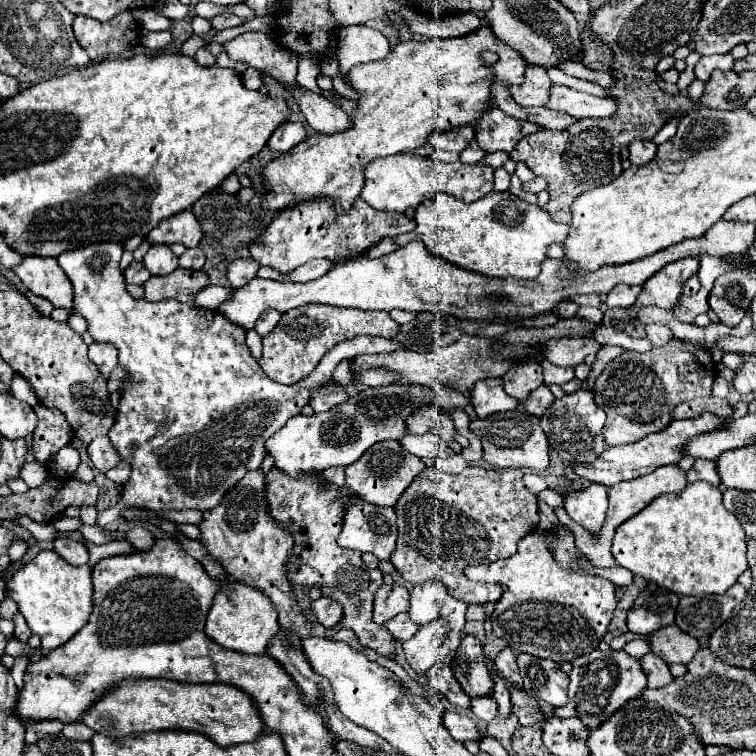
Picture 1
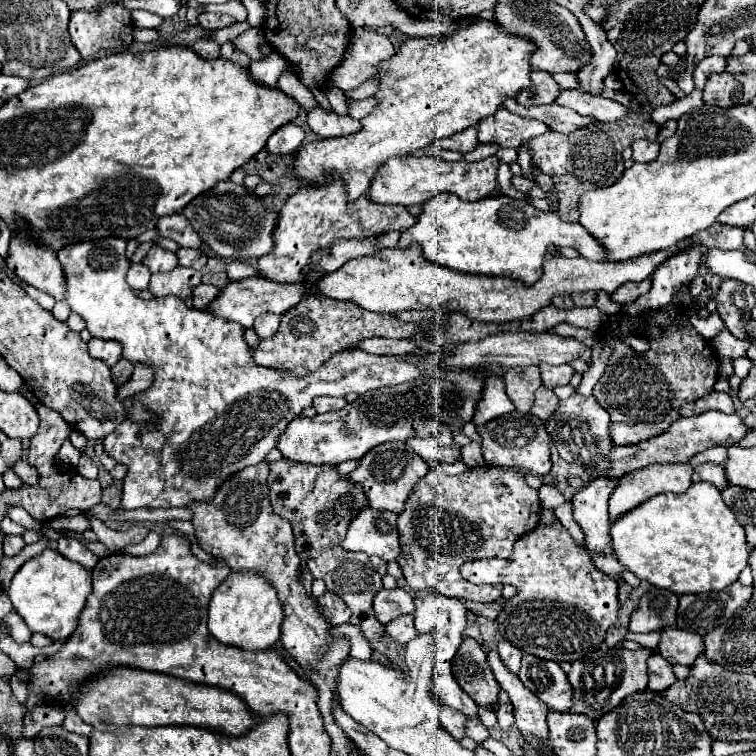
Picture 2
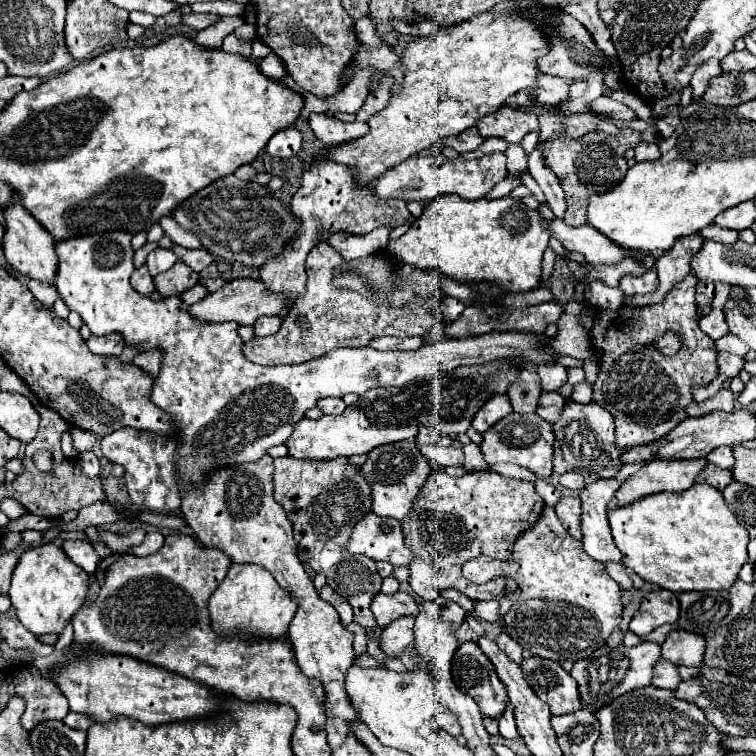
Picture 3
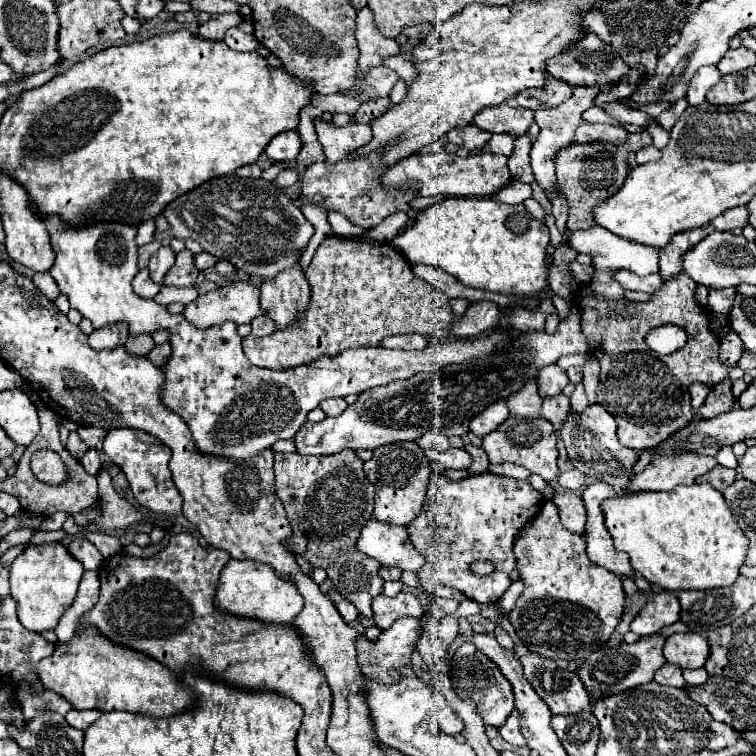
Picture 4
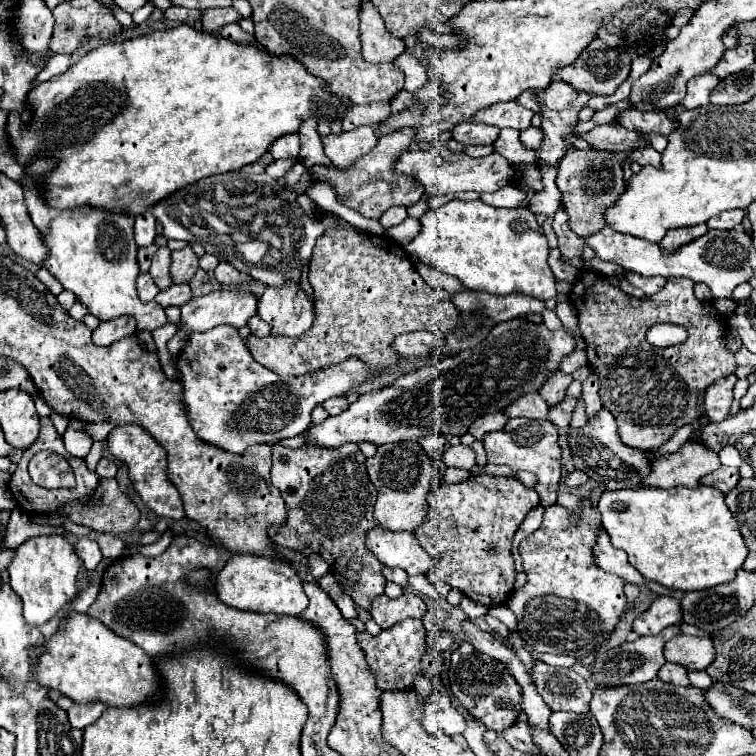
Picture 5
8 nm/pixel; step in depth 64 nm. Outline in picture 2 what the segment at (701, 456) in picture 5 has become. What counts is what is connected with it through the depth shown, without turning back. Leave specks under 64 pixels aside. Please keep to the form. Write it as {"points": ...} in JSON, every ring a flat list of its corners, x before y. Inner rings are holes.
{"points":[[652,464,650,468,632,472,618,482,610,496,610,524,656,494,686,492,692,484,690,478,692,468,688,464]]}

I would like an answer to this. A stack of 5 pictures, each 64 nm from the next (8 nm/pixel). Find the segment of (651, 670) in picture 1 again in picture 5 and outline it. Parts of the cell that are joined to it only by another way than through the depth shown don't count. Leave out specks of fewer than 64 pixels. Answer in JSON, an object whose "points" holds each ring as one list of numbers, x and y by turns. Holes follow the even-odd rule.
{"points":[[666,662,660,668,658,678,664,680,664,682,668,682,668,684,676,684,676,686,688,686,690,684,686,670,680,664,672,664,672,662]]}

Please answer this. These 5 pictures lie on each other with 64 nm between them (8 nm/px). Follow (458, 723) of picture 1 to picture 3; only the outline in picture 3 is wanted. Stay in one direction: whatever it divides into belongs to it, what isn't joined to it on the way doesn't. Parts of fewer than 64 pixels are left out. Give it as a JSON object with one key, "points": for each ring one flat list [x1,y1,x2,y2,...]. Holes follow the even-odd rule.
{"points":[[438,710,438,712,436,712,436,722,438,722,438,726,442,726,448,734,460,736,460,730,462,730,462,728,460,728,456,716,454,716,450,710]]}

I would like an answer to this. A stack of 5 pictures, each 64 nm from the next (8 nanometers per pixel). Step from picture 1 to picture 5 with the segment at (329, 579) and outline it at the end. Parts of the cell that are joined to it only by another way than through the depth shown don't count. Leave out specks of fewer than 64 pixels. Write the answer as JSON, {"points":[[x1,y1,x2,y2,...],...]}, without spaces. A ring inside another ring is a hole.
{"points":[[274,444,272,446,272,484,280,490,286,502,288,518,286,518,286,526,272,530,272,540,304,556,310,556,310,554,322,556,324,562,330,566,330,572,338,578,338,584,342,586,342,590,354,600,358,608,368,610,370,600,384,594,386,580,382,576,384,564,380,564,380,560,376,560,376,556,372,556,372,552,364,546,366,532,376,526,376,520,372,516,374,504,376,504,376,488,368,480,364,462,366,458,356,444,344,444,334,450,302,446,294,452,290,448]]}

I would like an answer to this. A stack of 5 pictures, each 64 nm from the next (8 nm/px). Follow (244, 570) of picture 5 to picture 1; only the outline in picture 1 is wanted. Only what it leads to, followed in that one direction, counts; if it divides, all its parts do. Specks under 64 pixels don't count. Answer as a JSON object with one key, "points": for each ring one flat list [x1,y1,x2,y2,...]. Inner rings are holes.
{"points":[[230,582,226,590,218,590,204,628,210,640,214,640,216,644,228,650,242,652,242,654,264,654,266,646,270,644,270,638,278,630,280,630,278,614,270,604,270,598,260,590,240,582]]}

